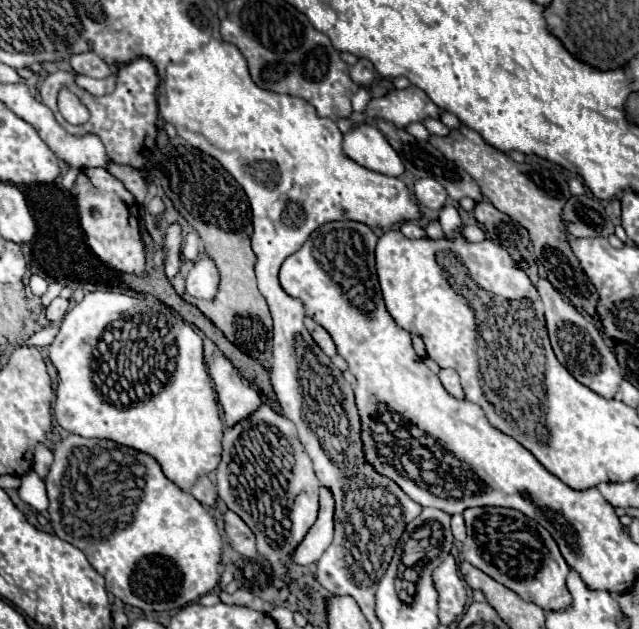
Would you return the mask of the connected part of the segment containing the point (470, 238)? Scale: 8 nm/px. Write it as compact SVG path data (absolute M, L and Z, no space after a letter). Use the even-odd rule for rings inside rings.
M464 226L462 236L466 242L482 242L484 240L484 232L478 226Z

